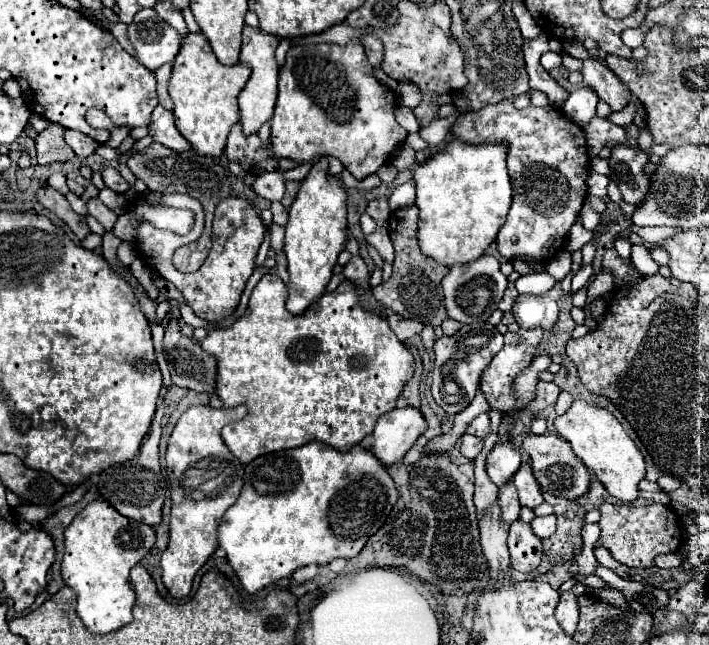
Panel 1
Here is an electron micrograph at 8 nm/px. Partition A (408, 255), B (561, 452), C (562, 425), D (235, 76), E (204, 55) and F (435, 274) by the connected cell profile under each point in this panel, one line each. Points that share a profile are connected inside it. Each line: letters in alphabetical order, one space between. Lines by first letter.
A F
B
C
D E

